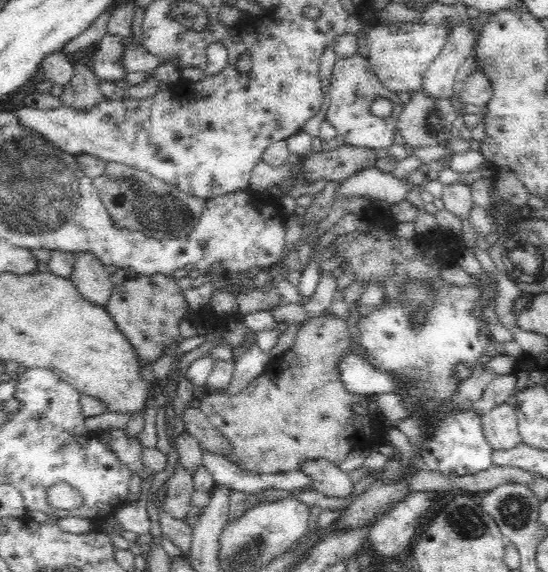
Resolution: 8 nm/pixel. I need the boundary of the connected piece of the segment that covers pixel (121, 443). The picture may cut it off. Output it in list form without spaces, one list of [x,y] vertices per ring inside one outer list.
[[[113,429],[108,431],[99,431],[98,433],[107,433],[111,440],[110,445],[114,453],[117,453],[118,459],[126,464],[131,471],[136,471],[139,477],[147,478],[152,474],[158,474],[147,467],[143,467],[141,453],[144,447],[136,437],[128,437],[126,429]]]

